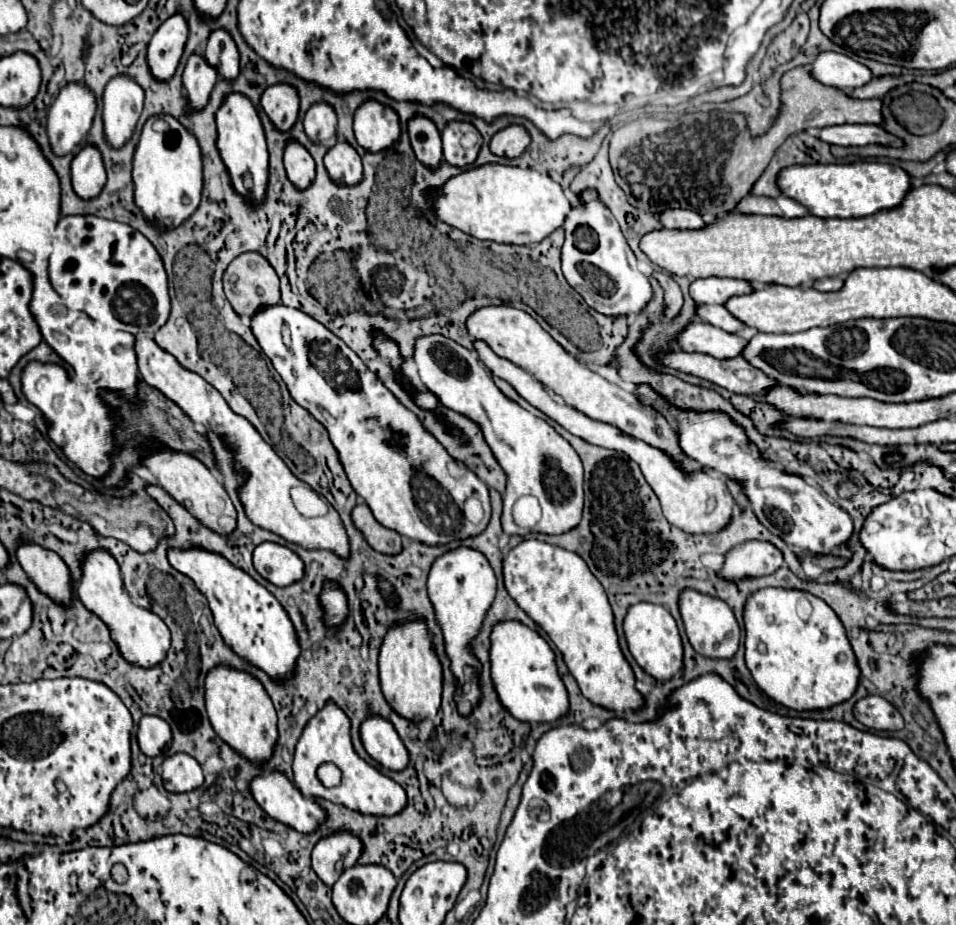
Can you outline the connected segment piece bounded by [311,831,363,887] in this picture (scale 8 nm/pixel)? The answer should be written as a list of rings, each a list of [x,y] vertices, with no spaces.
[[[337,831],[337,835],[321,837],[313,847],[313,871],[325,885],[333,885],[339,879],[339,871],[335,869],[337,861],[345,857],[347,867],[353,867],[361,857],[361,839],[357,839],[349,831]]]

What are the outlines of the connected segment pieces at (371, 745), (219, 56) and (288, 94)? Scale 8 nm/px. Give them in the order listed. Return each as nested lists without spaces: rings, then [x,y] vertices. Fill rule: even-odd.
[[[369,715],[361,727],[361,741],[365,751],[379,761],[383,767],[391,769],[391,771],[401,771],[405,769],[407,761],[409,761],[409,753],[403,745],[403,741],[399,739],[393,723],[389,723],[389,719],[381,717],[381,715]]]
[[[223,29],[213,31],[205,51],[207,63],[217,69],[221,79],[237,79],[239,75],[239,53],[231,35]]]
[[[289,85],[267,87],[261,95],[261,107],[277,131],[289,131],[297,123],[299,97]]]

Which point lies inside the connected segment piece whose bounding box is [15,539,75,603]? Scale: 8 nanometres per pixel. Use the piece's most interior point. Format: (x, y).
(46, 569)

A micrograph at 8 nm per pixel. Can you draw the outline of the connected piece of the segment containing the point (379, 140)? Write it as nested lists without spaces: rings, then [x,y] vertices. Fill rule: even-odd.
[[[367,101],[355,111],[355,139],[369,153],[391,149],[401,137],[399,117],[377,101]]]

